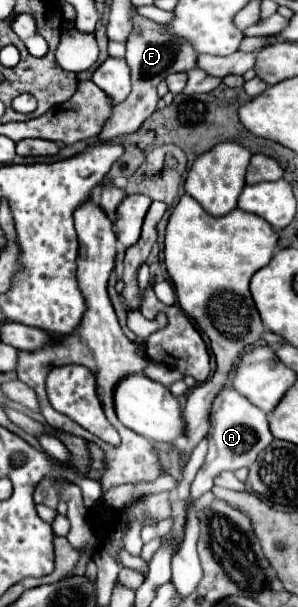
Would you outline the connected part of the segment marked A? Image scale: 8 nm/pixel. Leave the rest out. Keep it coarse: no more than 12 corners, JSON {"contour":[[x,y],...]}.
{"contour":[[234,387],[214,399],[206,463],[188,503],[220,471],[250,467],[268,447],[266,413]]}

